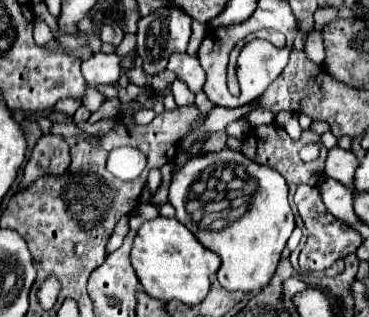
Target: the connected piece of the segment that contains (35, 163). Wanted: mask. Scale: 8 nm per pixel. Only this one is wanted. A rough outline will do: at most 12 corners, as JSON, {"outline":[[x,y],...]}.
{"outline":[[41,136],[23,170],[25,188],[63,176],[71,154],[63,136]]}

